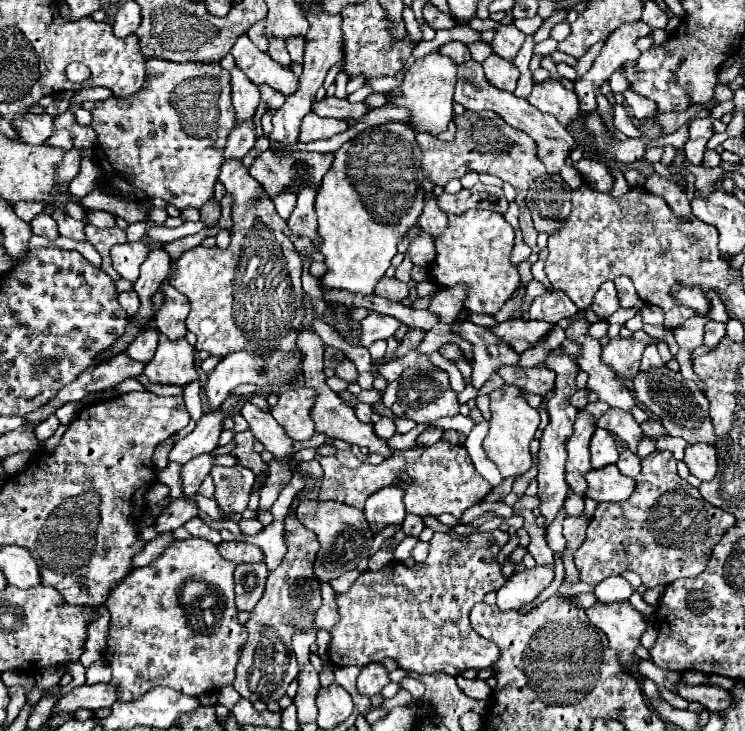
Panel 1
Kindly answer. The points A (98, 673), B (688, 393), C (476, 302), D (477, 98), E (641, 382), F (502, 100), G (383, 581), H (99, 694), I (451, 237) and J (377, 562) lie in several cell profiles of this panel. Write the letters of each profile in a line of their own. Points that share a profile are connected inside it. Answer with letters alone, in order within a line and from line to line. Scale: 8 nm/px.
A
B E
C I
D F
G
H
J

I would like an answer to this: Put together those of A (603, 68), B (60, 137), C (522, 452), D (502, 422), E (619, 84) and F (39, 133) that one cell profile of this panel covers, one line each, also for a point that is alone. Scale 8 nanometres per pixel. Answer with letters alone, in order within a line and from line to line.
A
B
C D
E
F

